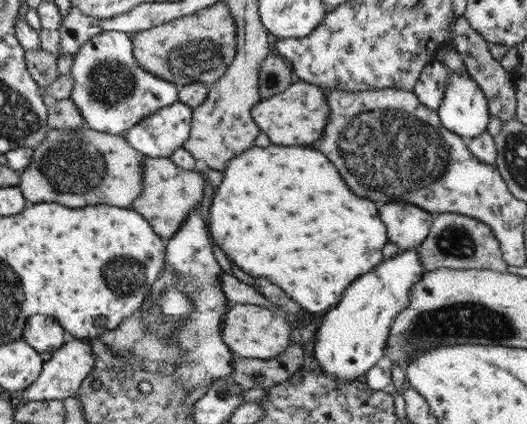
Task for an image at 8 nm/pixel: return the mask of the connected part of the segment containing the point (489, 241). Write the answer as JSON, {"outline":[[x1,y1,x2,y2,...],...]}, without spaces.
{"outline":[[440,213,433,216,429,232,416,250,424,271,446,267,454,270,474,268,506,273,507,265,502,259,498,244,490,227,480,223,478,219,456,213]]}

